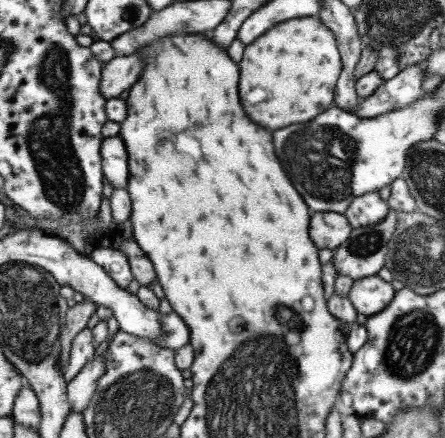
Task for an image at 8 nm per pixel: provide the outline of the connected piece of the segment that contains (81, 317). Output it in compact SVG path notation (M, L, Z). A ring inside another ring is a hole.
M84 298L83 302L76 303L69 308L67 324L64 326L60 337L62 338L62 353L59 357L59 367L62 367L62 370L65 371L65 368L69 366L76 336L88 327L88 321L94 312L96 313L97 307L97 303Z

